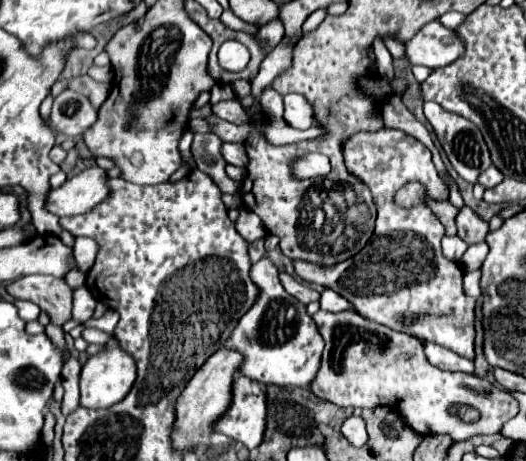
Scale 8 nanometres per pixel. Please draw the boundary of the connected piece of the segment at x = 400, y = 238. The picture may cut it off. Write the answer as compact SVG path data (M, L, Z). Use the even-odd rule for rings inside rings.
M383 128L347 138L343 144L343 158L347 170L371 190L377 206L375 232L367 246L345 262L319 266L305 260L293 260L295 274L309 284L339 292L351 300L355 310L367 320L435 342L459 356L473 358L475 300L463 294L463 274L459 264L441 254L443 226L425 202L413 208L403 208L395 202L397 190L409 182L423 184L427 198L449 198L449 188L437 176L429 148L401 130Z

